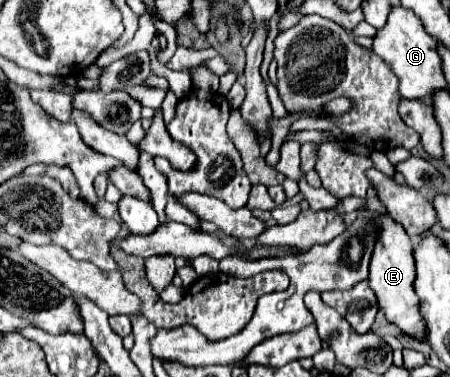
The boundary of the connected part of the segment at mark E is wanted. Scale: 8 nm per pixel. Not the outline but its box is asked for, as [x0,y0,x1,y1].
[370,216,426,340]

